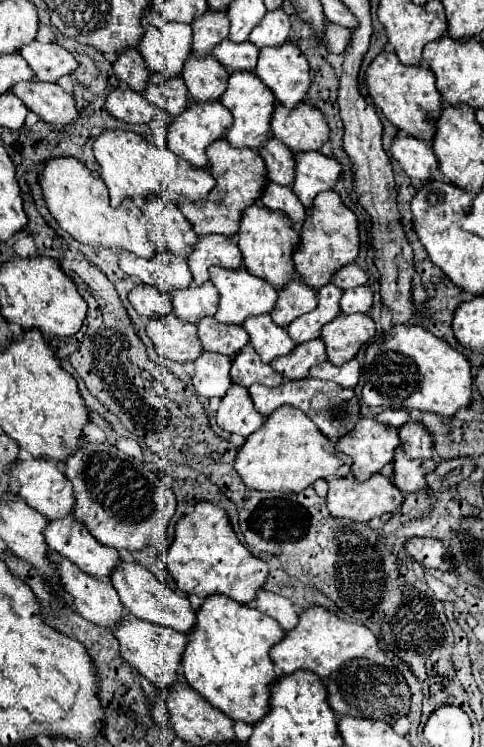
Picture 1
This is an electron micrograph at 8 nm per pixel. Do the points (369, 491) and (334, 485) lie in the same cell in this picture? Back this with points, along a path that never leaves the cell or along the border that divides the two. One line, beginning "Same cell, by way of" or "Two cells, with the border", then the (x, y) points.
Same cell, by way of (352, 485)

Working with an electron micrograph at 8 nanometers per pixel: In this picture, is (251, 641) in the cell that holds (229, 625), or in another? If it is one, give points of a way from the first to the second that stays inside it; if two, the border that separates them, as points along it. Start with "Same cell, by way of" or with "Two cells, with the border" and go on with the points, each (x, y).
Same cell, by way of (247, 644)

